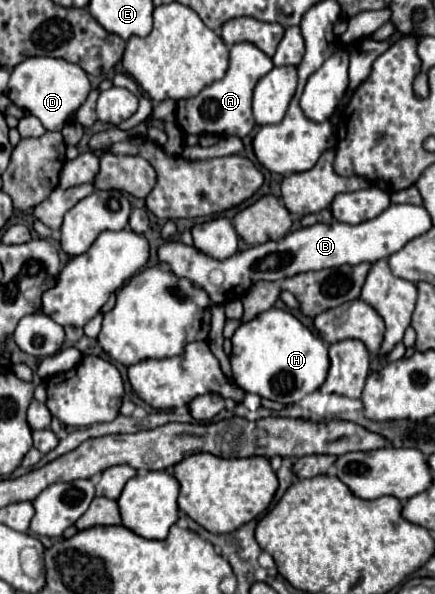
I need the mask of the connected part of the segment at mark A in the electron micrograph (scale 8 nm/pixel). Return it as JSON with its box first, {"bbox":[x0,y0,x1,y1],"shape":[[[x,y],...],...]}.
{"bbox":[177,43,273,137],"shape":[[[237,43],[231,47],[229,57],[229,69],[223,79],[207,85],[199,95],[193,99],[181,99],[177,101],[177,123],[185,133],[201,135],[201,133],[213,133],[213,135],[237,135],[245,137],[255,127],[255,119],[251,113],[251,93],[255,83],[267,75],[273,69],[273,61],[255,45],[251,43]]]}

